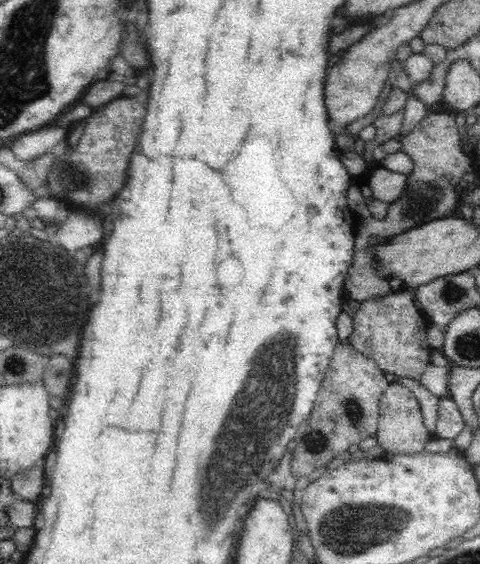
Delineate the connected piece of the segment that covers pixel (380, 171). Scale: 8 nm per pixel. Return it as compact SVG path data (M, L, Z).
M380 165L367 172L366 179L365 182L373 193L372 198L383 201L387 205L396 203L405 192L407 176L386 170Z

